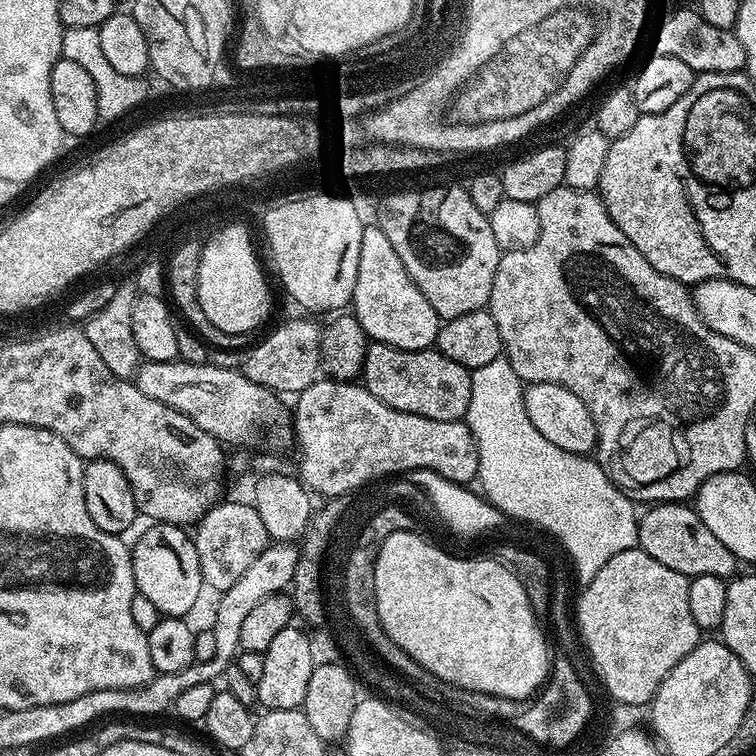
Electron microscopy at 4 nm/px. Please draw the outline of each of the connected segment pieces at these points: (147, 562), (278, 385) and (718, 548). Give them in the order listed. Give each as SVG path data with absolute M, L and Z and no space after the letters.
M179 524L151 525L131 545L132 569L136 579L136 591L139 595L150 598L156 609L168 618L184 618L196 604L200 596L200 587L206 584L202 557L196 549L195 539L188 536Z
M292 318L284 321L274 329L254 350L248 350L245 362L240 369L244 376L250 378L256 385L267 388L269 384L275 384L275 393L290 392L292 396L304 391L319 377L322 368L322 328L314 321L306 318Z
M656 502L645 508L648 509L641 511L636 521L637 542L641 550L650 554L650 558L662 562L662 566L670 566L670 570L682 573L685 578L731 578L737 575L736 556L726 550L726 546L722 546L722 542L718 542L710 530L706 530L695 507L684 502Z

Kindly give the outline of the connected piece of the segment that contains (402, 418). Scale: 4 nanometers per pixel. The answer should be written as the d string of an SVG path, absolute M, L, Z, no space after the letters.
M372 404L372 408L376 408L376 412L372 412L372 416L376 416L376 428L380 428L380 436L384 436L384 448L388 448L388 456L392 456L392 460L396 460L396 464L400 464L402 474L413 469L428 469L437 472L451 482L470 478L472 480L477 475L475 445L470 442L472 432L466 423L459 420L422 418L418 414L399 412L385 404Z

